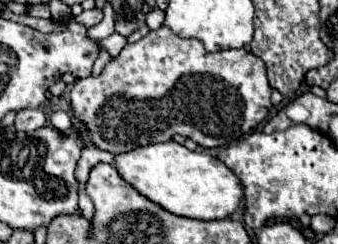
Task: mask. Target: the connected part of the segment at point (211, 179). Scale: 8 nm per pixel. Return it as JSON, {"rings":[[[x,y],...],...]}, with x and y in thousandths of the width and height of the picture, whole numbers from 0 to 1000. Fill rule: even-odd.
{"rings":[[[515,574],[438,590],[373,631],[349,631],[343,689],[355,721],[420,803],[521,885],[580,902],[663,902],[710,844],[722,803],[710,730],[645,648],[609,623],[568,623]]]}

